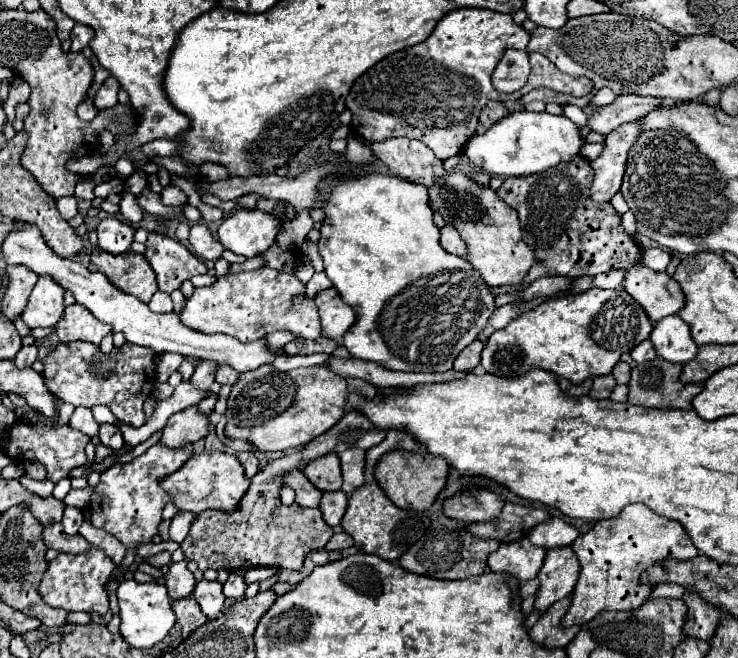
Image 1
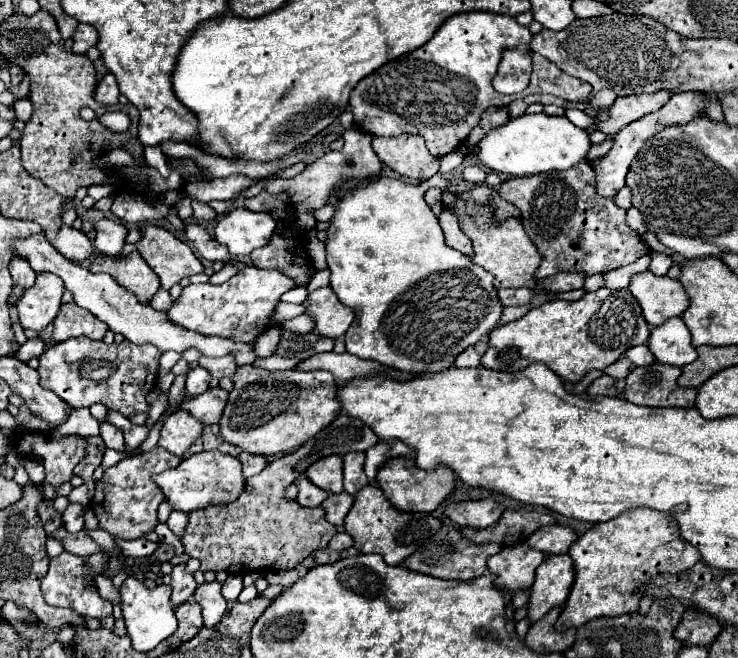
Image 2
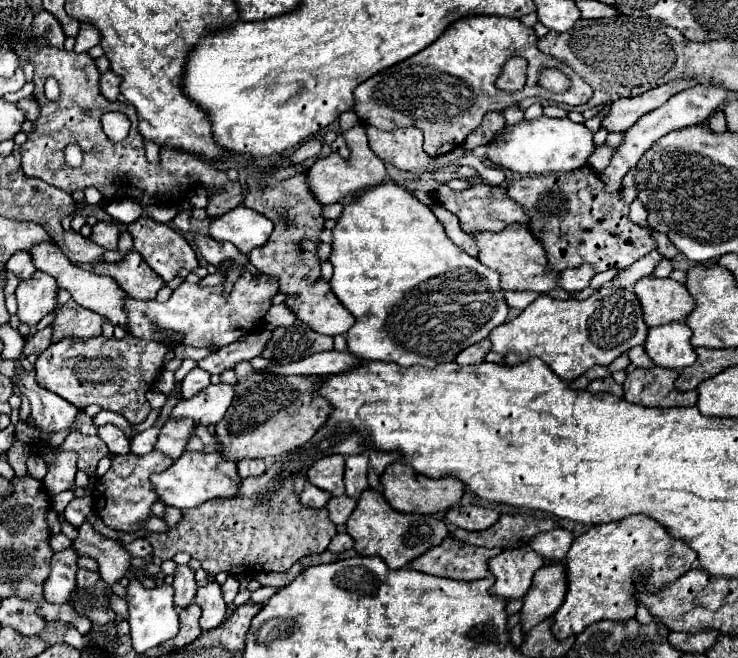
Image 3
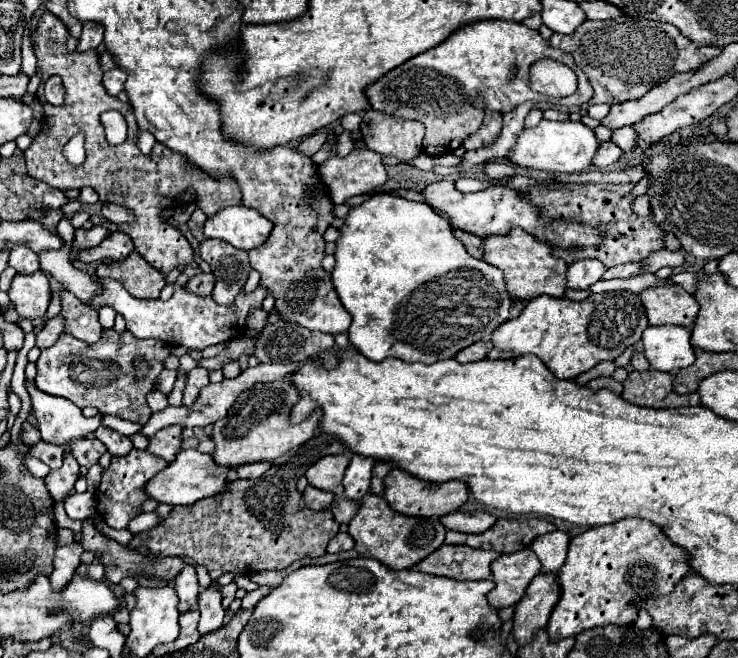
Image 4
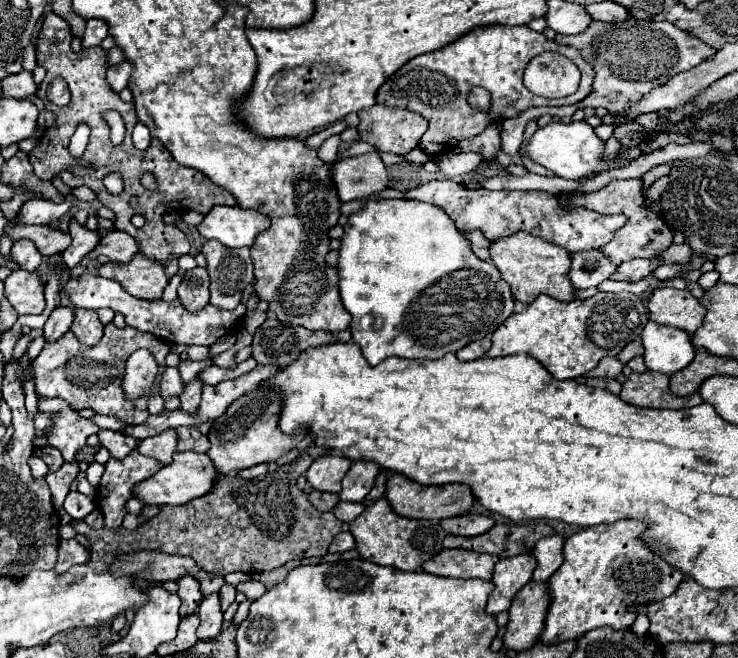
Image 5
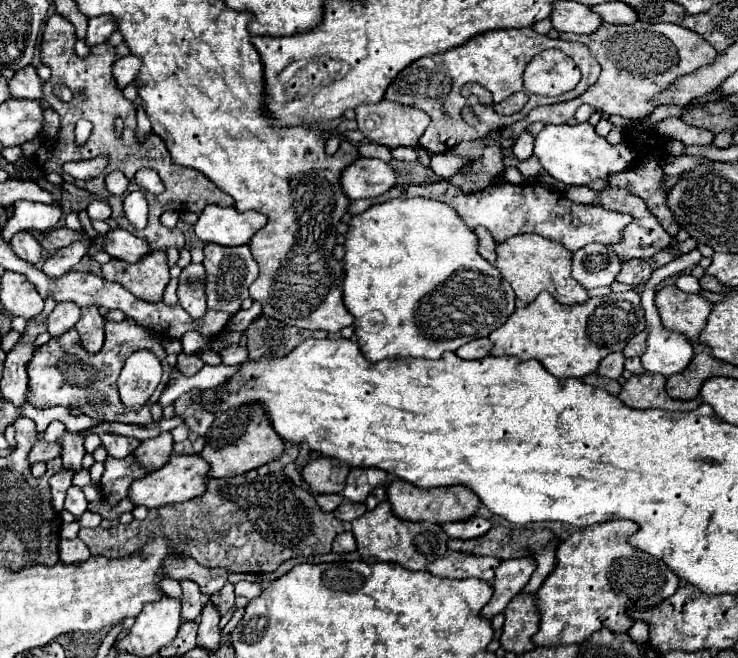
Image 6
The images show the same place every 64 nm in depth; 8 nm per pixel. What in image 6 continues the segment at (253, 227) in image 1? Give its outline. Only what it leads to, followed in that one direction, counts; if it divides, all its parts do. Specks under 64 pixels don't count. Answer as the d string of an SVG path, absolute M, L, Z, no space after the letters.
M208 204L198 222L194 224L196 236L208 244L220 244L220 246L240 246L248 244L256 230L264 227L266 216L258 212L236 212L236 208L222 208Z

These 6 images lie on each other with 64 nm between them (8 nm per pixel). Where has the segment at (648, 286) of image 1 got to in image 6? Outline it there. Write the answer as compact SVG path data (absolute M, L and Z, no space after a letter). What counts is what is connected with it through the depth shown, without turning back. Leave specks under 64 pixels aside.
M670 284L658 288L654 302L664 328L686 336L692 344L698 344L700 332L704 330L704 324L712 312L710 300L698 294L686 294L676 288L676 284Z

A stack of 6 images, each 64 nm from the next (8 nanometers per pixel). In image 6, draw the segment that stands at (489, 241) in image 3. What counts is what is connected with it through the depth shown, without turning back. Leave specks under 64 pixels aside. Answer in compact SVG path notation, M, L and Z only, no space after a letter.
M520 234L512 236L506 242L498 244L498 262L496 268L502 272L504 280L510 282L518 300L534 302L540 292L550 292L560 304L582 304L590 298L588 290L582 284L576 284L570 274L572 252L566 250L560 242L552 242L538 234Z

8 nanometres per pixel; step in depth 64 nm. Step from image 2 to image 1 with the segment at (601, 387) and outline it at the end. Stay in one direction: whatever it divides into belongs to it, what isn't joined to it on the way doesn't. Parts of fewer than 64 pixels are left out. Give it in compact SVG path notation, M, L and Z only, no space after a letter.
M608 374L608 376L598 376L594 378L594 384L592 384L592 390L590 390L590 396L592 398L610 398L612 390L616 386L616 380Z

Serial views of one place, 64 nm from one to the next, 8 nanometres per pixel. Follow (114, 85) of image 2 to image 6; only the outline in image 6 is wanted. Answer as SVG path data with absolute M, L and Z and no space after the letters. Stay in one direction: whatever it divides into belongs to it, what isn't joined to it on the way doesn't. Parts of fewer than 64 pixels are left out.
M132 54L116 60L114 76L116 76L116 82L118 82L120 88L128 86L136 78L136 72L140 70L140 64L142 64L142 60L138 56L132 56Z

